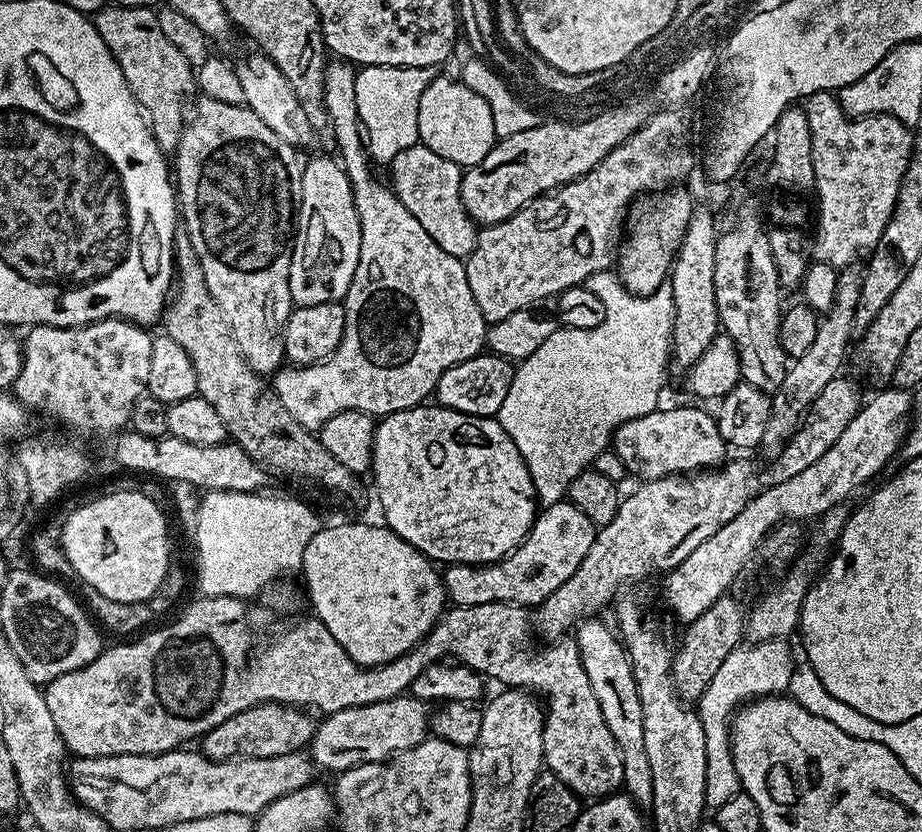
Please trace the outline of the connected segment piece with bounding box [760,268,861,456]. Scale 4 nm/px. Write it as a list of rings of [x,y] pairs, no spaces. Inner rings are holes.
[[[854,268],[843,269],[837,275],[835,298],[827,312],[821,315],[809,350],[795,357],[789,367],[785,381],[771,395],[770,418],[760,439],[760,448],[769,456],[775,456],[784,448],[800,426],[810,405],[818,398],[828,382],[841,373],[841,368],[850,340],[855,335],[855,316],[859,306],[861,275]]]

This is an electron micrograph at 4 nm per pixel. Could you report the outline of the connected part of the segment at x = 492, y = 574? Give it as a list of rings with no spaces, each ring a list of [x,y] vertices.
[[[561,502],[559,504],[549,504],[537,515],[536,521],[532,523],[532,528],[528,531],[528,536],[516,547],[509,556],[502,560],[497,560],[495,564],[449,564],[443,569],[444,588],[448,591],[449,601],[457,608],[469,608],[470,606],[482,606],[490,602],[498,602],[499,604],[515,604],[523,606],[525,609],[535,609],[536,605],[546,602],[546,598],[550,594],[554,594],[554,590],[558,590],[558,586],[562,586],[562,582],[566,582],[566,578],[570,578],[570,574],[574,574],[574,570],[578,570],[578,566],[582,566],[582,558],[586,558],[586,554],[590,554],[590,546],[594,542],[597,525],[592,523],[592,520],[578,510],[578,506],[574,506],[571,502]]]

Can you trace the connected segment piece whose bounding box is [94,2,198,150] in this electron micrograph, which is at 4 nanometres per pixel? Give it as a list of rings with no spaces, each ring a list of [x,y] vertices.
[[[108,2],[95,13],[94,23],[102,42],[106,42],[110,54],[118,62],[122,78],[126,78],[134,98],[146,113],[158,146],[174,150],[184,133],[188,95],[192,91],[195,93],[198,88],[192,64],[186,62],[181,52],[167,40],[166,34],[162,34],[151,7],[131,8]]]

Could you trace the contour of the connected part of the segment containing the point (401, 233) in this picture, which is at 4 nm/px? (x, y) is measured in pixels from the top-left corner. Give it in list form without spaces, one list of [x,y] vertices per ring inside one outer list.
[[[332,62],[325,67],[324,70],[324,110],[326,120],[332,123],[332,136],[336,139],[336,148],[340,151],[338,155],[339,163],[342,165],[344,173],[348,176],[348,181],[352,187],[354,194],[354,206],[358,210],[358,218],[360,219],[360,253],[358,254],[358,266],[354,270],[354,278],[350,282],[348,292],[342,301],[344,306],[344,317],[346,318],[346,326],[344,327],[344,337],[340,345],[336,347],[336,353],[329,356],[327,360],[315,366],[284,366],[275,373],[274,391],[276,397],[282,402],[282,406],[286,406],[286,410],[290,410],[290,414],[294,414],[294,418],[303,428],[309,430],[319,430],[323,428],[324,423],[330,418],[334,418],[340,412],[366,412],[373,418],[383,418],[392,412],[400,412],[404,408],[417,407],[421,402],[433,395],[438,378],[442,378],[442,374],[450,366],[454,366],[458,362],[462,362],[466,358],[464,347],[472,348],[476,344],[476,339],[483,337],[486,332],[486,321],[482,310],[478,310],[478,302],[474,302],[474,294],[470,294],[470,282],[466,278],[466,270],[464,269],[464,260],[454,254],[446,254],[446,250],[442,250],[442,246],[438,246],[438,242],[434,242],[434,238],[430,238],[430,234],[426,234],[426,230],[422,230],[418,218],[414,218],[414,214],[410,214],[410,210],[406,210],[406,206],[402,206],[402,202],[392,191],[391,187],[376,184],[376,176],[372,173],[374,167],[373,161],[370,159],[368,149],[366,147],[365,137],[362,135],[360,119],[356,113],[356,99],[354,98],[354,82],[356,81],[357,69],[347,62]]]

